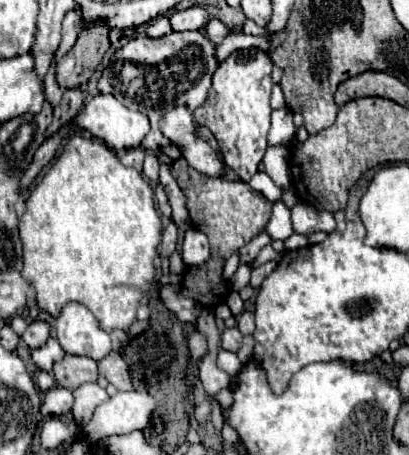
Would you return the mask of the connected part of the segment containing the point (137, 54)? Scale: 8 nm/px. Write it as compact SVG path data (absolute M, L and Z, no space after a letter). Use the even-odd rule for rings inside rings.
M169 32L161 38L137 36L129 40L123 48L113 54L111 64L103 70L99 78L99 92L111 92L119 102L123 102L131 110L139 110L149 116L151 132L141 142L147 150L159 150L163 146L173 144L159 130L159 118L167 114L171 108L179 104L201 106L207 98L207 90L211 86L211 76L217 70L215 62L215 46L207 40L207 36L199 32ZM123 64L135 64L135 76L123 78Z

